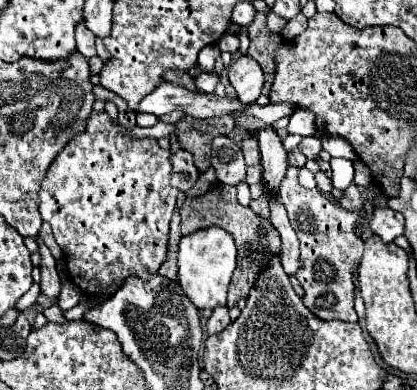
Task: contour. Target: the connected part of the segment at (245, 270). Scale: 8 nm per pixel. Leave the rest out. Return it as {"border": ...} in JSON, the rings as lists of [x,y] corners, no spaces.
{"border":[[[217,183],[217,185],[219,187],[207,191],[201,197],[185,199],[185,203],[181,205],[181,235],[191,235],[191,233],[195,233],[203,227],[211,227],[211,225],[223,227],[225,231],[229,231],[233,235],[235,245],[237,245],[237,269],[235,269],[231,285],[229,285],[229,301],[227,301],[227,307],[233,307],[239,301],[239,297],[249,295],[259,271],[267,265],[269,255],[273,255],[275,251],[277,253],[281,251],[281,239],[279,239],[277,229],[269,221],[257,217],[249,207],[239,205],[239,201],[235,197],[237,195],[235,187],[223,185],[223,183]]]}

